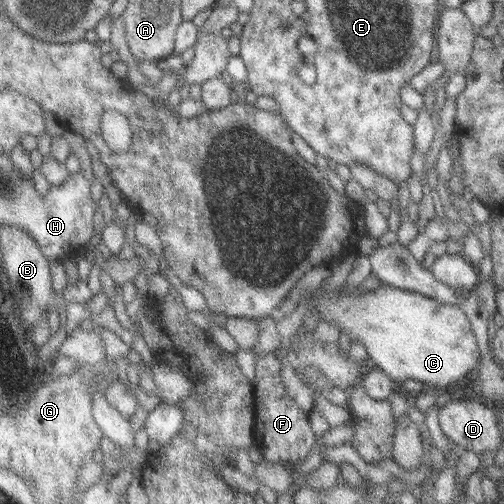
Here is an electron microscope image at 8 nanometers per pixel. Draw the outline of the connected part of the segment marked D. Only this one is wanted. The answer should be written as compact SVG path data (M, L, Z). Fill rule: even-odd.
M479 399L455 402L446 400L438 406L437 418L441 434L461 452L471 451L482 455L495 452L501 447L496 411Z

